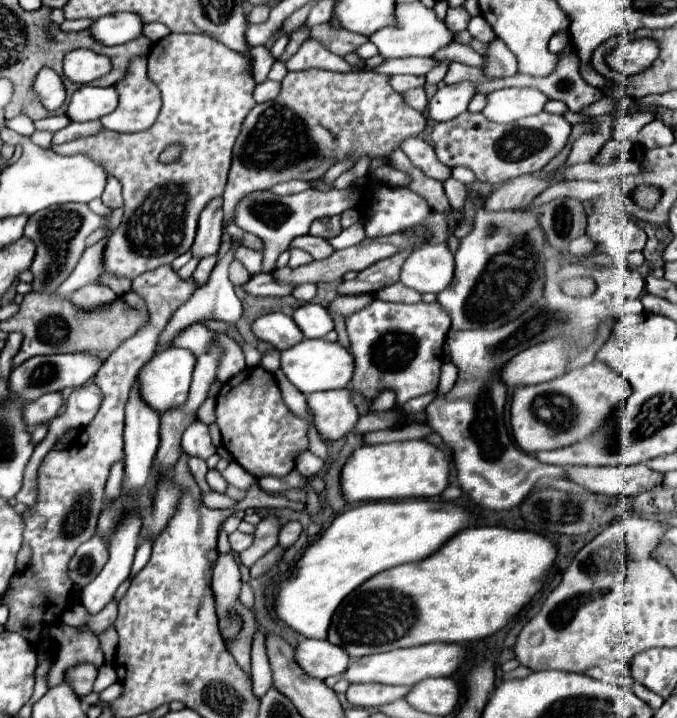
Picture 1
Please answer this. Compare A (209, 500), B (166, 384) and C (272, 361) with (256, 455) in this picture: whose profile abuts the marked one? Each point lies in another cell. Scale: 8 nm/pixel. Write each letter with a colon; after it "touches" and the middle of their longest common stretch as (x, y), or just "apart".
A: apart
B: apart
C: touches (266, 369)

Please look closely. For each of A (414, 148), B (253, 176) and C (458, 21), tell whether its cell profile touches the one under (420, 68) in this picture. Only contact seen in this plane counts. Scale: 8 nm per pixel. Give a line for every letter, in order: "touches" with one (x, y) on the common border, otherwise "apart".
A: apart
B: touches (377, 73)
C: apart

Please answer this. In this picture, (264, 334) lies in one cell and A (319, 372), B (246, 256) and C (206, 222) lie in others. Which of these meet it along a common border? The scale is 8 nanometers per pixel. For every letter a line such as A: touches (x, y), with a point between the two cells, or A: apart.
A: touches (293, 345)
B: apart
C: apart

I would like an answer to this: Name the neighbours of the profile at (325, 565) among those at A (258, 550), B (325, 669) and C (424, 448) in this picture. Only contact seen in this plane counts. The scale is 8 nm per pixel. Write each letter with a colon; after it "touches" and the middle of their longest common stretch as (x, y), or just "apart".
A: apart
B: touches (316, 638)
C: touches (431, 498)

